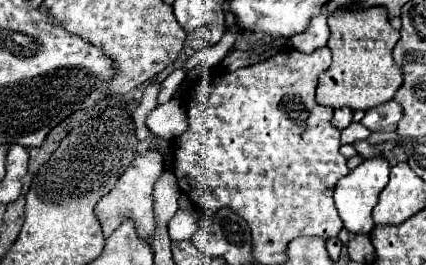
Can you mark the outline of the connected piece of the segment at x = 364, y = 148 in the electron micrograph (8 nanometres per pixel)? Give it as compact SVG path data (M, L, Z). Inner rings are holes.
M357 141L353 144L355 146L356 151L359 154L363 154L363 158L370 159L371 157L379 157L379 155L383 155L382 152L376 150L368 141Z

